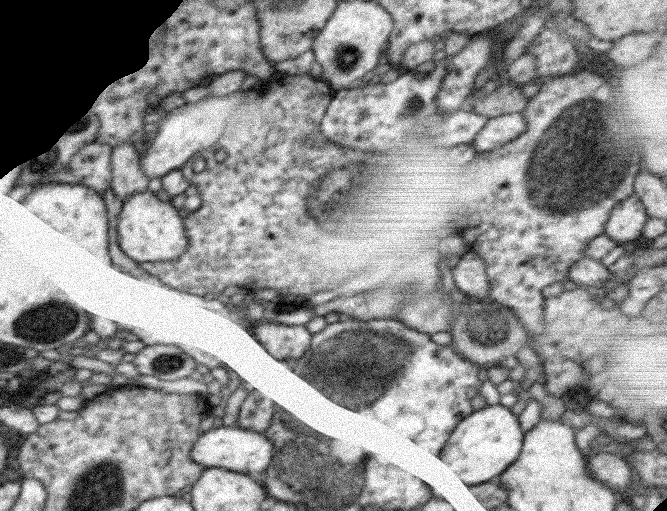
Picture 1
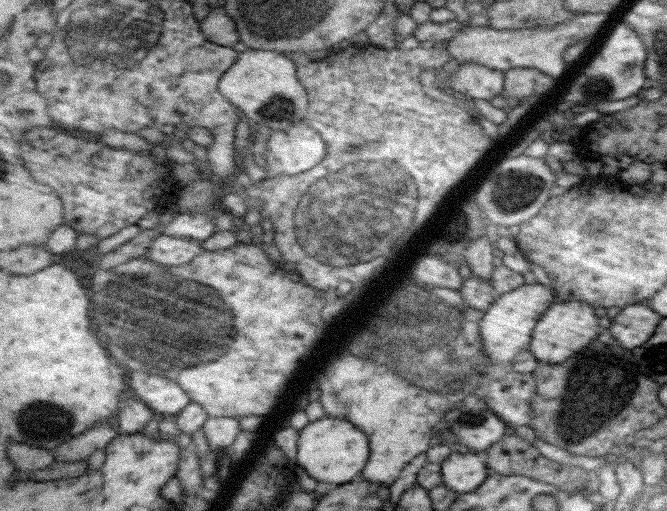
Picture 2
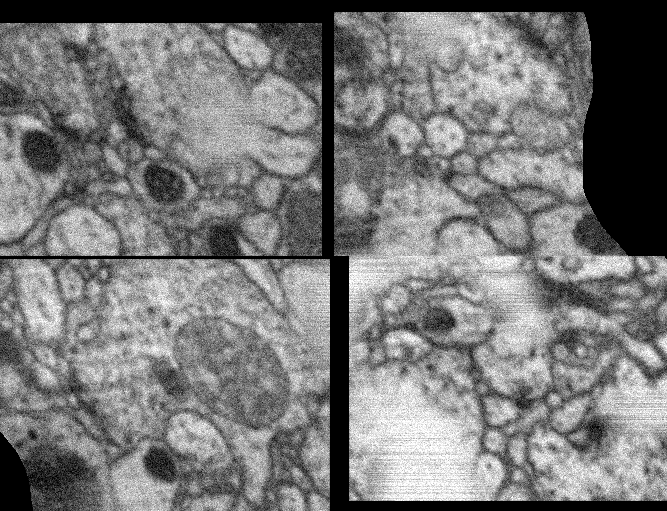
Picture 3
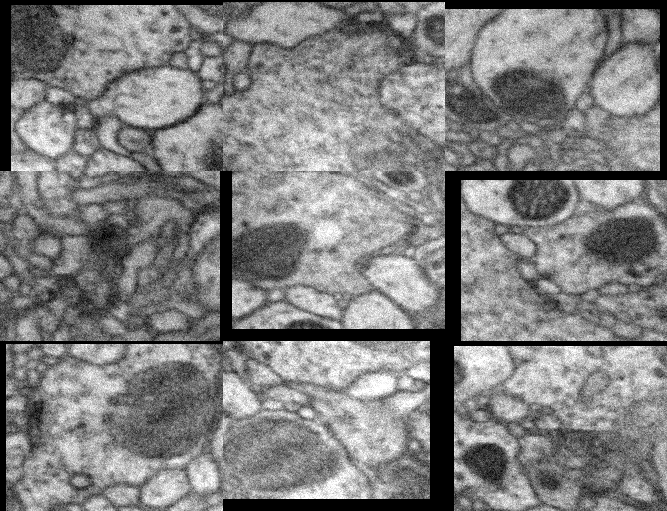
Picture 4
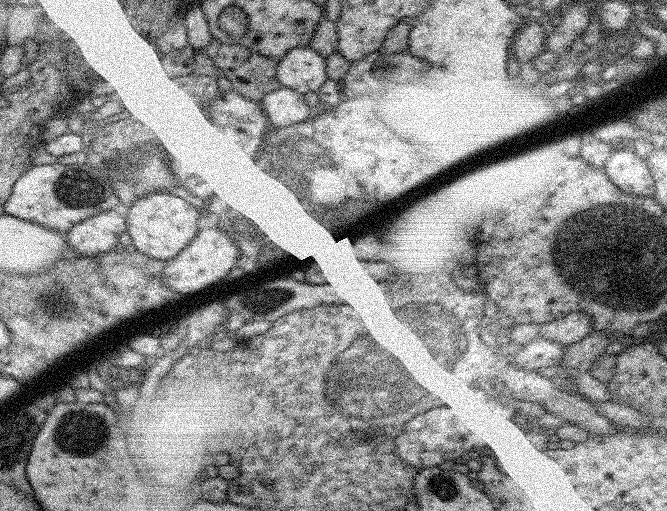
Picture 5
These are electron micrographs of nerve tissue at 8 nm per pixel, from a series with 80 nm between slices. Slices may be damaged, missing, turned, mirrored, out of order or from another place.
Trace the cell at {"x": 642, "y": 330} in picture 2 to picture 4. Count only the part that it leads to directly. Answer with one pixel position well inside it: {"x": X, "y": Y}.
{"x": 316, "y": 303}

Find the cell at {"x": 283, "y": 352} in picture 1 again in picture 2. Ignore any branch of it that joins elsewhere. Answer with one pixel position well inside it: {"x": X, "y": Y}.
{"x": 436, "y": 271}

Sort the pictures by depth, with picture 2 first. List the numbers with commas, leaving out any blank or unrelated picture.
2, 3, 5, 1, 4

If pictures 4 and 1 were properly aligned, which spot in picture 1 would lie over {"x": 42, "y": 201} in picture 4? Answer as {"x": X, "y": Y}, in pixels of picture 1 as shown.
{"x": 557, "y": 325}

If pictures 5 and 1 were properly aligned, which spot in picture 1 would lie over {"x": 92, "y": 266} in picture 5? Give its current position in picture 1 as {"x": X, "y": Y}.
{"x": 146, "y": 494}

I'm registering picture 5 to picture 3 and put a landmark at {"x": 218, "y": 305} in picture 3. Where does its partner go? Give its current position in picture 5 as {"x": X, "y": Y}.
{"x": 316, "y": 354}

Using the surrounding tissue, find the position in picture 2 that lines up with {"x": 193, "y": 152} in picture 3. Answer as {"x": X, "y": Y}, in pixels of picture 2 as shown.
{"x": 543, "y": 231}

